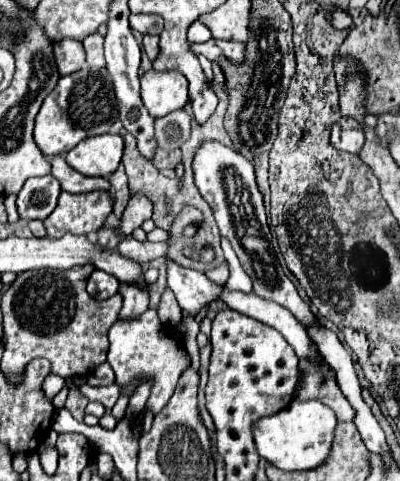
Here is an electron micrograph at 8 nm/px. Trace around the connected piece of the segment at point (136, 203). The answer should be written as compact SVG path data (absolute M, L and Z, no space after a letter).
M132 195L118 227L124 235L130 235L132 229L140 227L150 217L152 217L152 201L146 197L140 197L140 195Z

